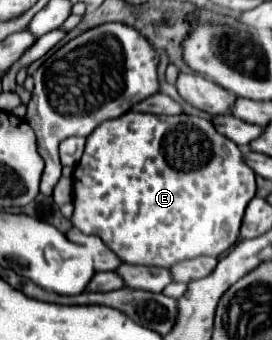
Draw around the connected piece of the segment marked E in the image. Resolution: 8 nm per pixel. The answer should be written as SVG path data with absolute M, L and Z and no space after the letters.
M126 112L116 120L102 122L88 136L84 156L78 162L78 166L74 168L72 182L74 182L74 214L72 214L70 220L72 220L74 228L78 228L84 234L100 236L102 242L122 258L122 262L144 264L144 266L166 266L166 268L170 268L170 266L174 266L182 260L196 258L196 256L214 256L214 258L218 258L226 250L230 250L238 240L244 210L246 210L248 202L254 198L254 192L256 192L256 174L248 164L244 164L244 150L240 146L236 146L232 140L228 140L226 136L222 136L220 132L216 132L216 128L210 120L200 118L200 116L188 116L188 114L156 116L156 114Z

